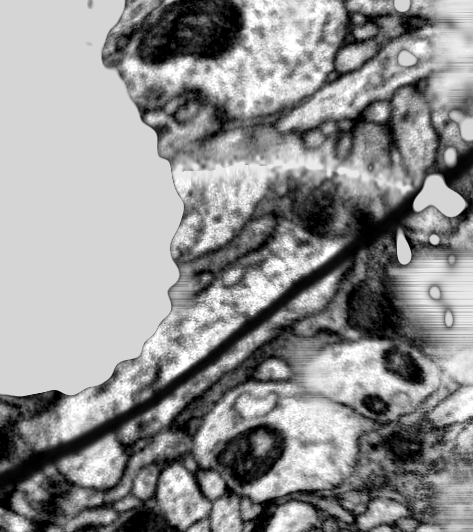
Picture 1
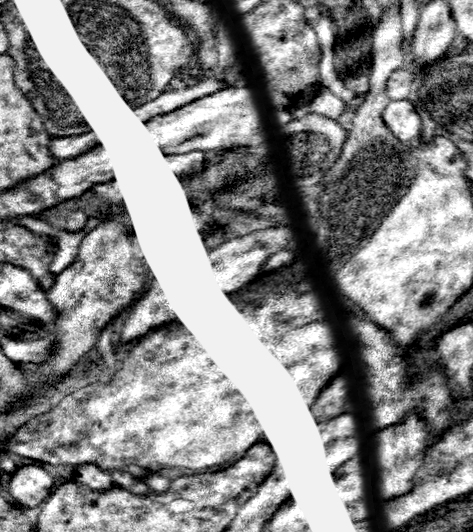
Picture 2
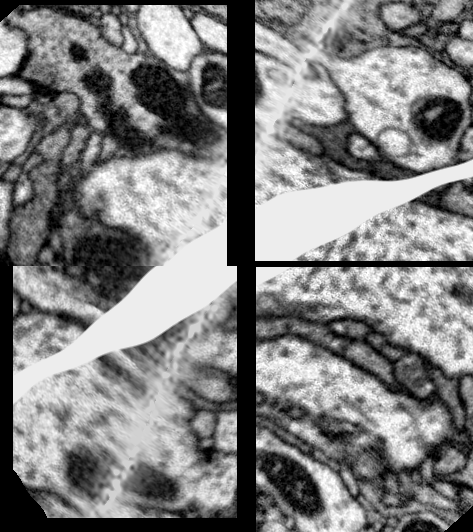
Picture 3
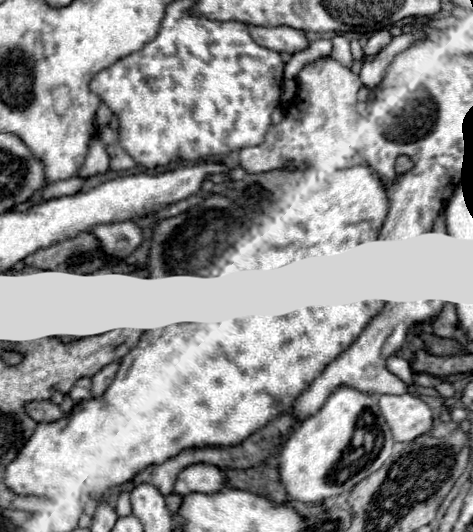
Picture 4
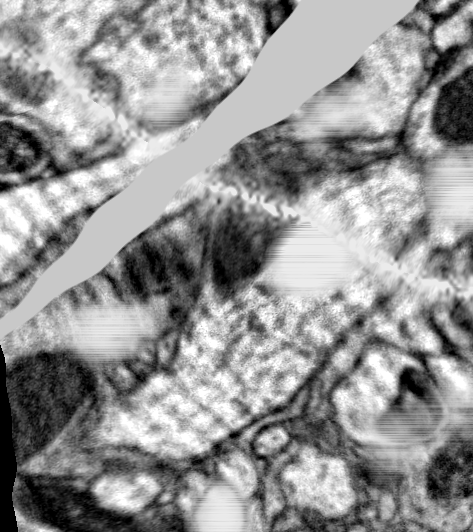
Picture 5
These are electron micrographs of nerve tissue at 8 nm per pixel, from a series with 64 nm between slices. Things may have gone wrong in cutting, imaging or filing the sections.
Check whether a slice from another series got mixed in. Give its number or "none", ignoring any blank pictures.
2

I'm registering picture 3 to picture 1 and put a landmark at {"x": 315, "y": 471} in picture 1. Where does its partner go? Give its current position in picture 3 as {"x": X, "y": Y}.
{"x": 417, "y": 65}

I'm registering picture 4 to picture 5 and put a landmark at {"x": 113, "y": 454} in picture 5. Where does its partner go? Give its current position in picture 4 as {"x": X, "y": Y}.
{"x": 42, "y": 492}

